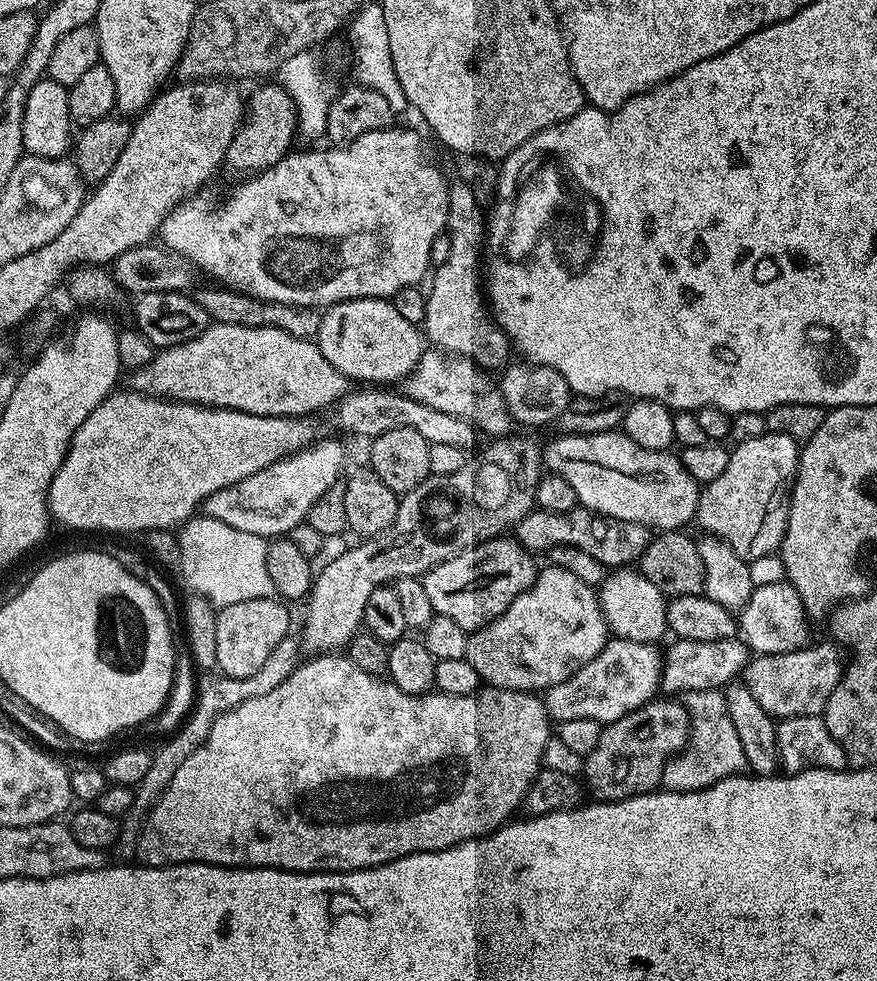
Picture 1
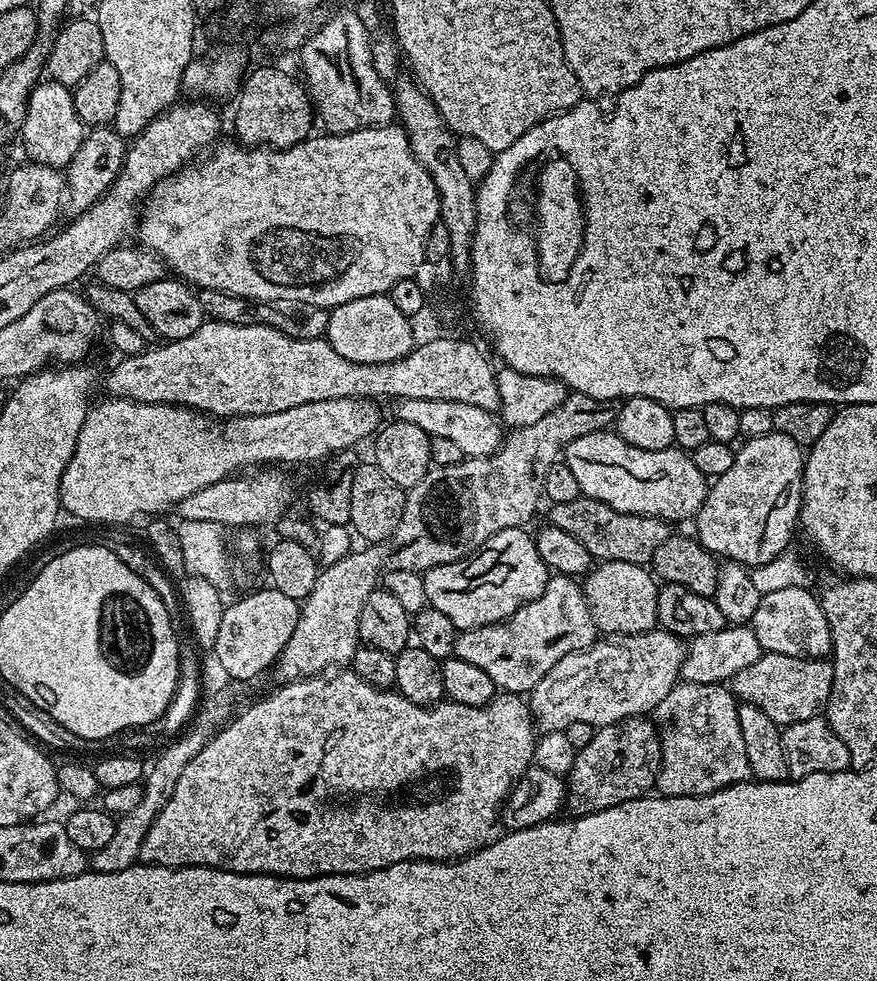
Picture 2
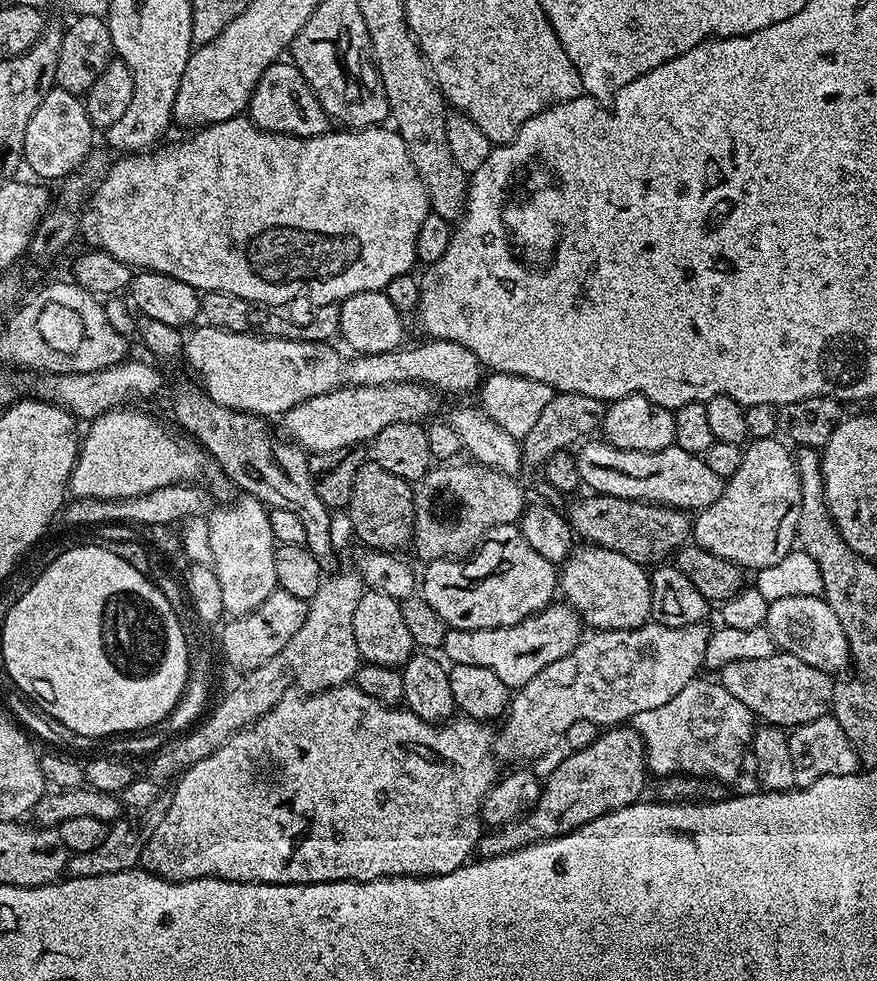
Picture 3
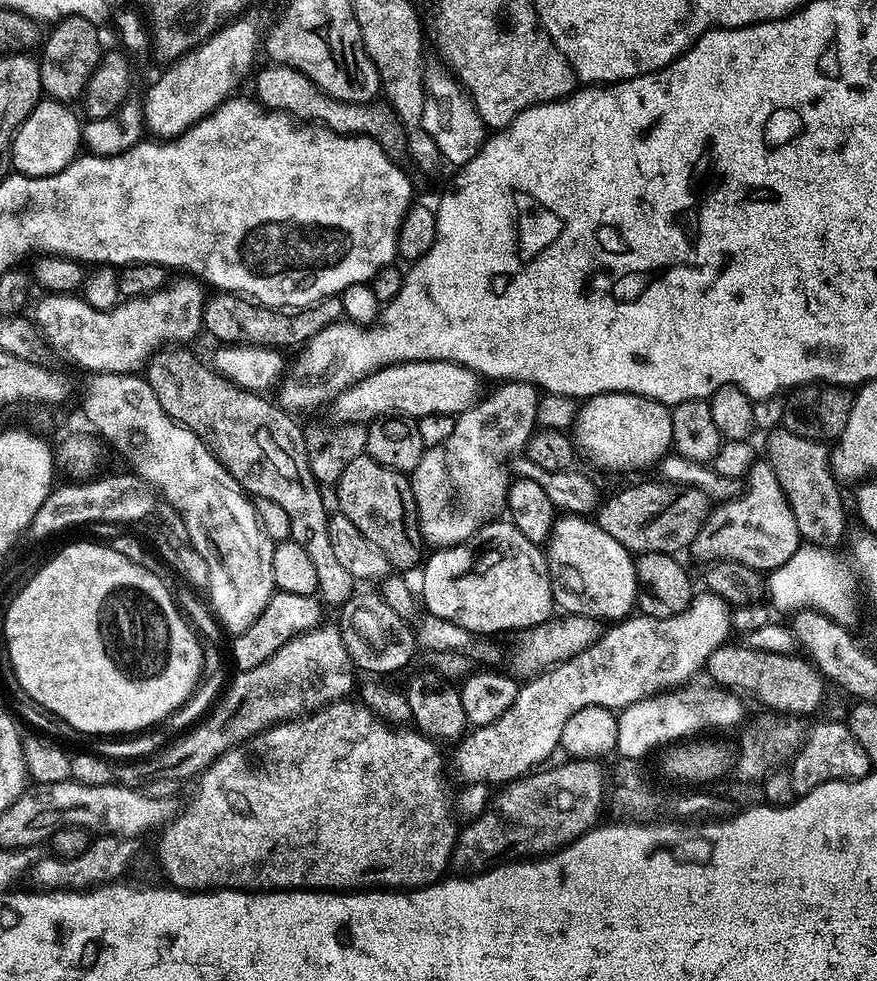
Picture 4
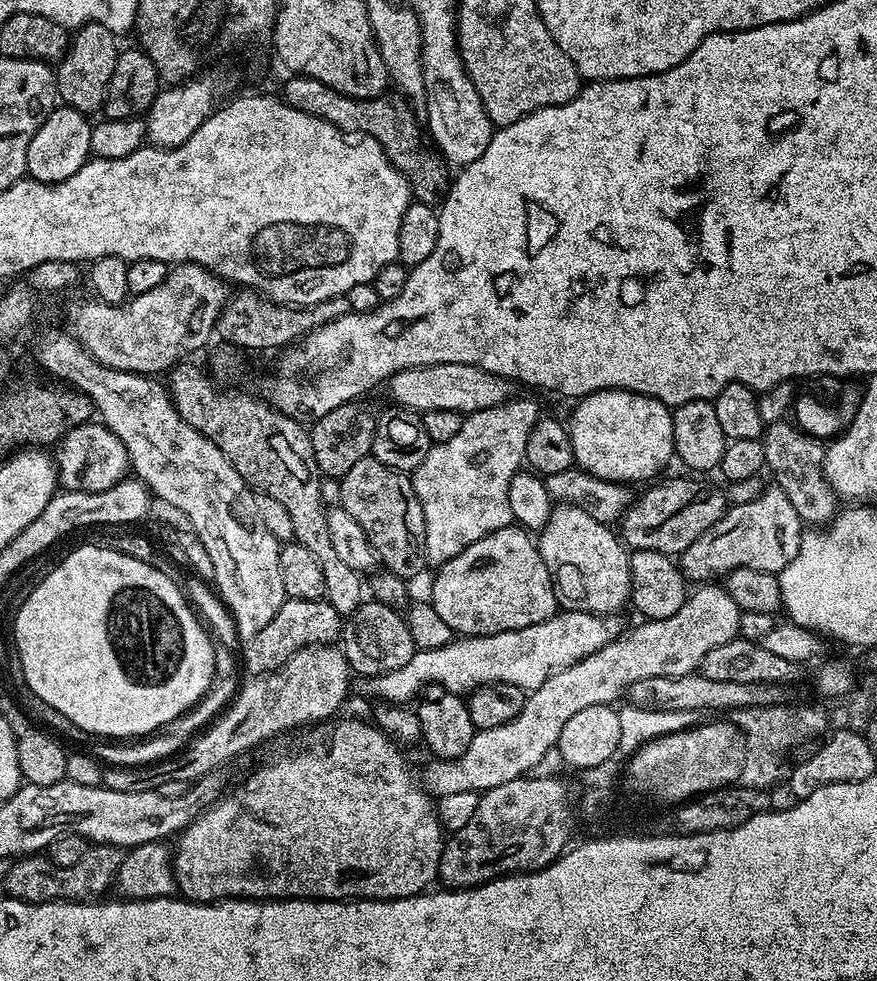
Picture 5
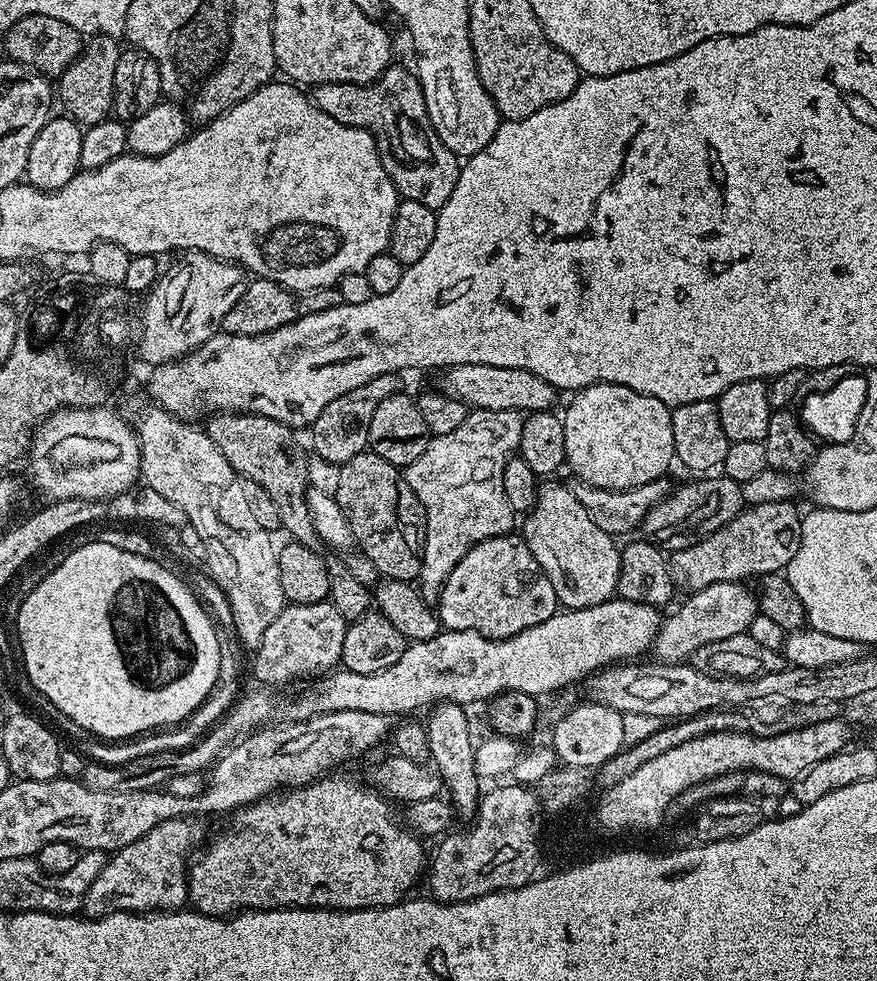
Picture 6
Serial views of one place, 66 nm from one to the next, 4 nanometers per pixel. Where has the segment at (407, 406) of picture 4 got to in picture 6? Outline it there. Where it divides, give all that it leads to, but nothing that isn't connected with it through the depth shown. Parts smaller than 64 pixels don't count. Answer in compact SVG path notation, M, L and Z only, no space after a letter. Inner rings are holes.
M459 364L443 373L443 391L449 396L456 396L475 410L514 410L521 414L530 412L546 412L555 409L558 390L546 382L546 378L538 378L528 370L514 370L510 366L486 366L485 364Z

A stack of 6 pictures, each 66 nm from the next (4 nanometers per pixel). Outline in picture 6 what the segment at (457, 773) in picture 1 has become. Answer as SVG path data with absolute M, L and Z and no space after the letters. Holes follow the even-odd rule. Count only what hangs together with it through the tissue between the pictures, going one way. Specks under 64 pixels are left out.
M327 774L310 784L296 786L291 790L281 791L279 794L269 794L254 804L245 804L244 807L235 809L230 816L232 824L226 825L213 840L211 837L203 851L191 861L188 870L188 899L191 907L203 916L227 918L241 910L267 910L269 908L331 908L338 912L362 910L363 908L389 908L405 899L411 893L408 891L415 886L416 879L419 876L421 879L426 872L426 852L424 856L424 848L420 845L421 837L409 831L397 817L397 821L392 817L391 806L393 805L375 787L372 787L373 789L363 788L356 780L347 780L344 776L336 775L340 774Z

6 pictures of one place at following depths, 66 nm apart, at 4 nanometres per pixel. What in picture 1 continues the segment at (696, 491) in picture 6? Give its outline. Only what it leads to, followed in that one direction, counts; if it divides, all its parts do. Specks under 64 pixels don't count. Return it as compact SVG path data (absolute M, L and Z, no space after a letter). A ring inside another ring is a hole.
M577 506L570 512L546 512L533 510L527 512L516 524L515 539L523 548L533 554L547 553L553 548L577 548L590 558L598 558L610 570L620 570L632 566L639 561L652 541L653 533L644 524L638 522L622 522L618 518L603 516L583 506Z

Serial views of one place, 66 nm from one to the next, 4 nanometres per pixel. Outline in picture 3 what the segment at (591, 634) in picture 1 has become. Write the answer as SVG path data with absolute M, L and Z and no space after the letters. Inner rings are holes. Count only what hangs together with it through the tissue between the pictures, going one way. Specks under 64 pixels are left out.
M553 602L509 628L448 628L442 645L443 659L462 666L482 666L482 670L491 670L497 678L502 678L509 690L517 690L530 682L544 667L574 651L582 639L580 628L582 621L573 608L564 602Z

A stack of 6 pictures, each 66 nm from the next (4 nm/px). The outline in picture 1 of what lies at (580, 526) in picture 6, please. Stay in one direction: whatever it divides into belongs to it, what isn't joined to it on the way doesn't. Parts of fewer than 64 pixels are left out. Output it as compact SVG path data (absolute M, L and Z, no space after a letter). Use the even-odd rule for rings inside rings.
M616 570L599 585L600 609L613 637L629 639L630 642L656 644L668 632L666 610L668 600L663 592L638 570Z

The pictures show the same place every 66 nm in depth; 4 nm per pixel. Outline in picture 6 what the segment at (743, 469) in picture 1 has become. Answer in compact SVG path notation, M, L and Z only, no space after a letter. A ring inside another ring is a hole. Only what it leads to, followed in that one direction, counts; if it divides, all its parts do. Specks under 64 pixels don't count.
M787 500L778 502L766 502L745 507L726 526L714 530L696 544L686 546L682 550L671 553L668 556L668 570L672 575L672 583L677 589L685 588L685 593L698 592L706 586L718 582L743 581L746 576L763 578L773 574L780 574L788 567L788 563L794 558L800 541L801 513L796 513L795 503Z

